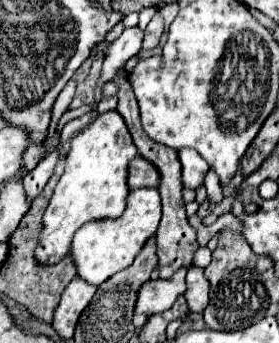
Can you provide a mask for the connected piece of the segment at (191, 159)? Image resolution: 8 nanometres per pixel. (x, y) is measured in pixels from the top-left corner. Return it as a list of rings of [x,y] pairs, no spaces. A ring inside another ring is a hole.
[[[187,147],[179,151],[179,159],[183,165],[183,187],[189,187],[189,189],[201,187],[205,173],[209,171],[209,165],[205,163],[205,159],[201,159],[197,151],[187,149]]]

